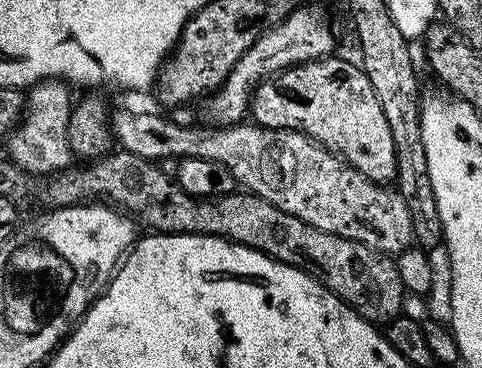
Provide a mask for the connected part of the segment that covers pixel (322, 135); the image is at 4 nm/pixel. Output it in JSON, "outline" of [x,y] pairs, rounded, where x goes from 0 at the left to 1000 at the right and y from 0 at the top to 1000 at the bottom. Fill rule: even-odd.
{"outline":[[[701,155],[656,160],[643,171],[624,171],[618,182],[600,182],[548,215],[521,272],[521,323],[539,345],[562,351],[595,351],[627,356],[643,367],[656,389],[676,399],[701,421],[716,443],[724,443],[753,481],[793,503],[807,503],[822,489],[824,440],[820,438],[820,383],[811,375],[811,340],[803,340],[803,315],[795,307],[795,285],[786,285],[778,242],[763,217],[761,198],[739,168],[722,171]]]}

